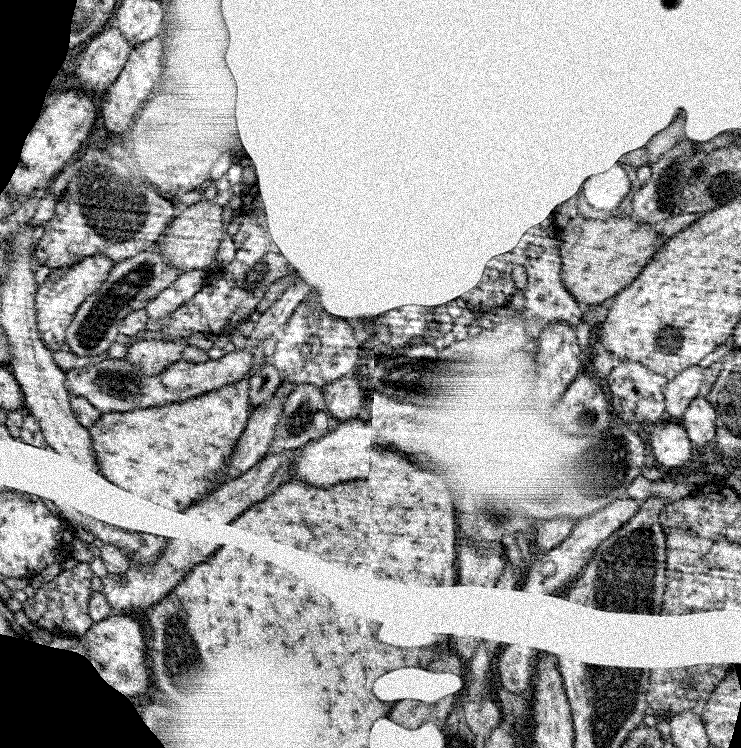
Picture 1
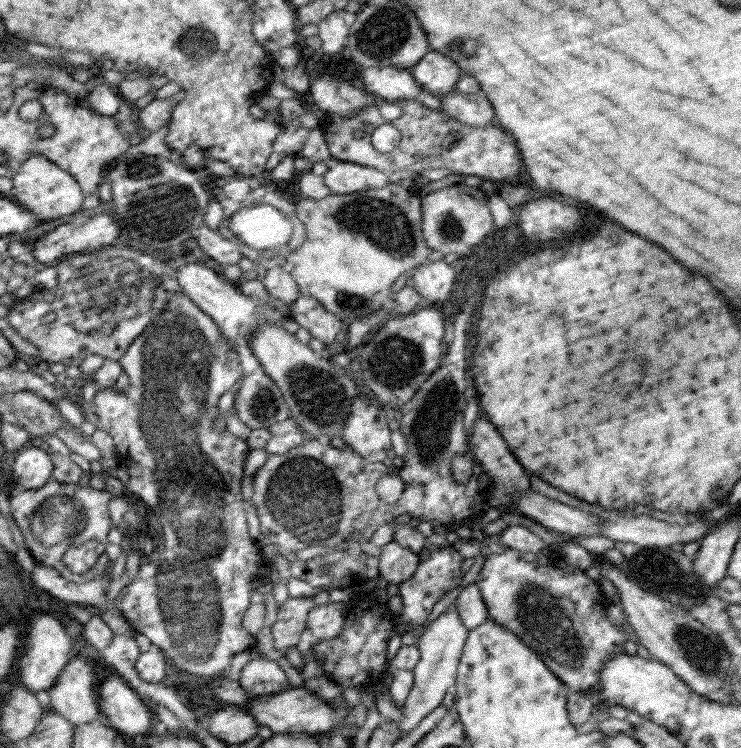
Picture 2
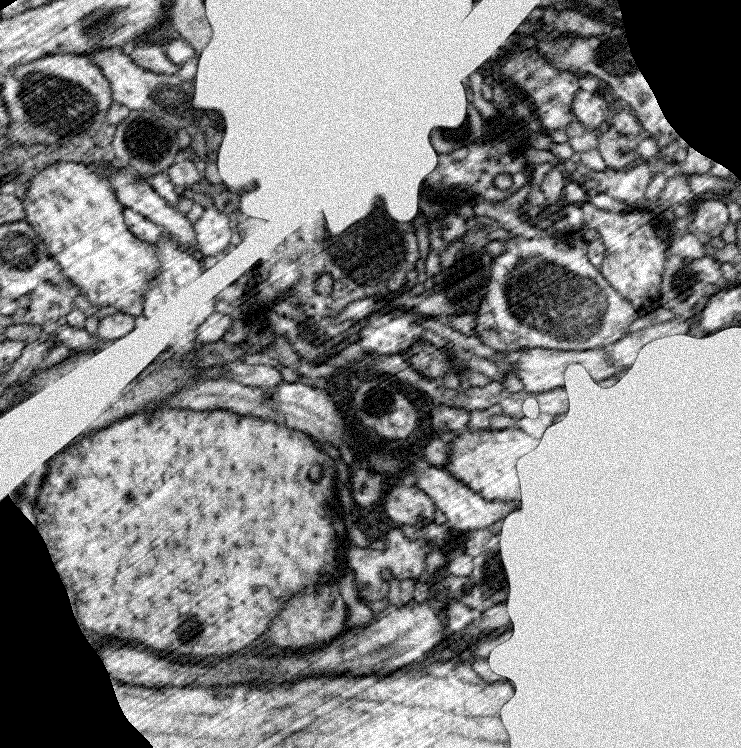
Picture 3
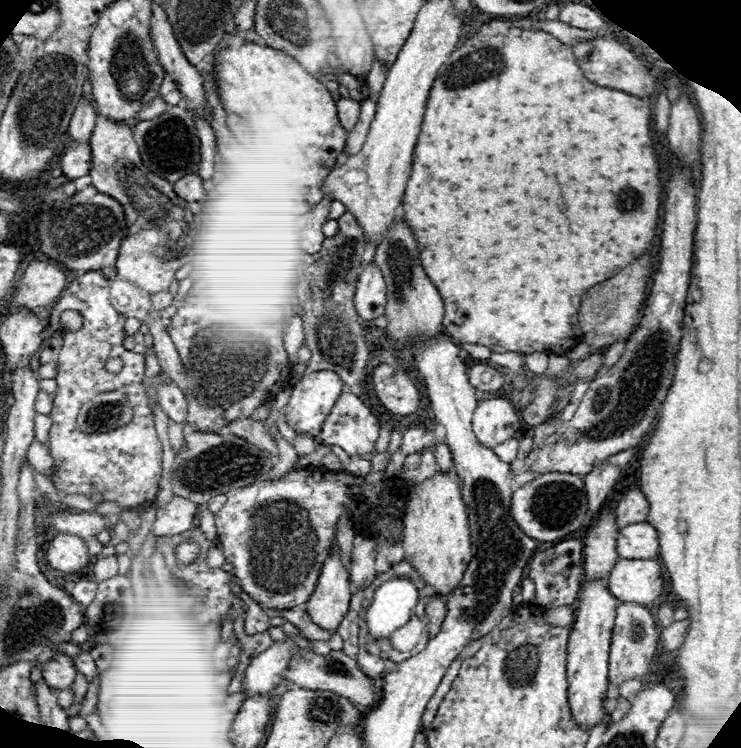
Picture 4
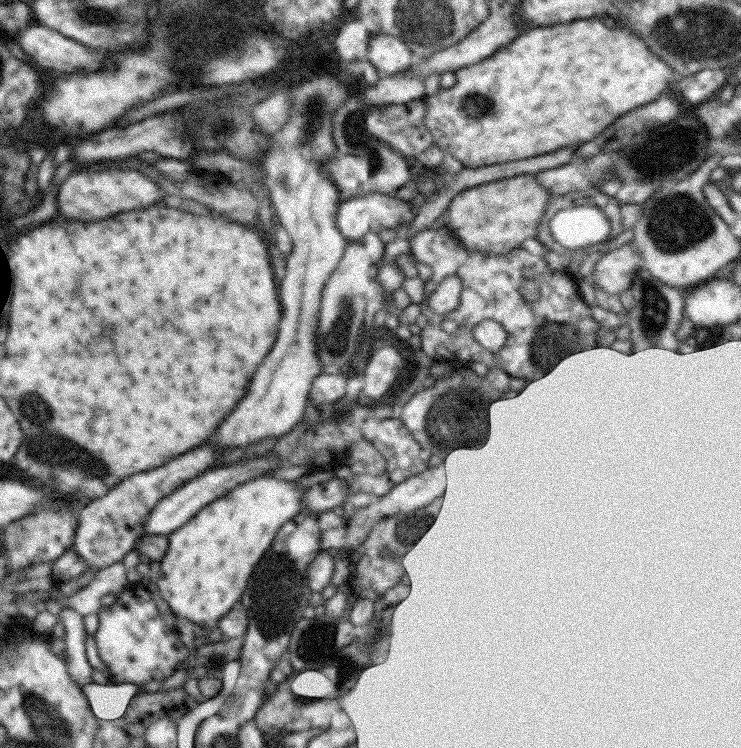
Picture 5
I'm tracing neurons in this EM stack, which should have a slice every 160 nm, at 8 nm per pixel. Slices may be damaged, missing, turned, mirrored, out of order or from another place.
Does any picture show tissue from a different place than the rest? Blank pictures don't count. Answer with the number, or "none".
none

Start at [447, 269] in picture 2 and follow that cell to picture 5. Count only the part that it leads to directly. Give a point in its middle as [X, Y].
[356, 218]

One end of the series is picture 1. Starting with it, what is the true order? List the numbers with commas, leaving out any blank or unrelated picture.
1, 5, 4, 3, 2

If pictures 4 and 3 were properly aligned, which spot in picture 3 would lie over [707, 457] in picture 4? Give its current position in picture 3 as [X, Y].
[445, 735]

